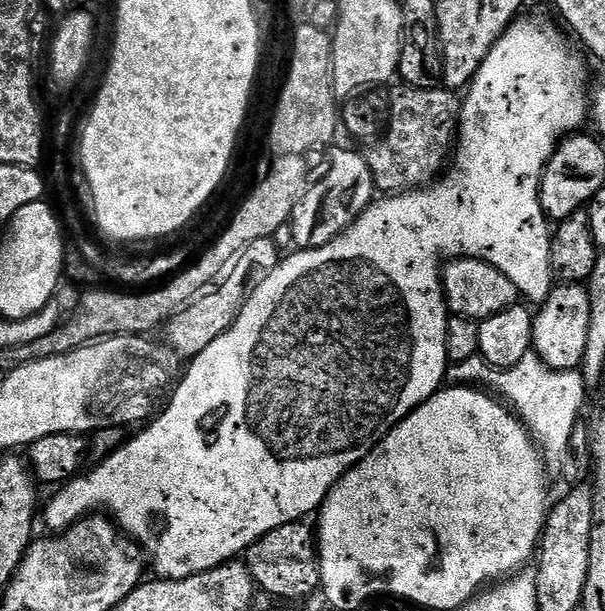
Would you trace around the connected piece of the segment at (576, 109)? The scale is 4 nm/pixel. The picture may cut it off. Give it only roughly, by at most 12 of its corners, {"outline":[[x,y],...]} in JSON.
{"outline":[[520,16],[453,165],[284,256],[41,517],[156,578],[303,521],[444,384],[445,259],[553,288],[583,61]]}

